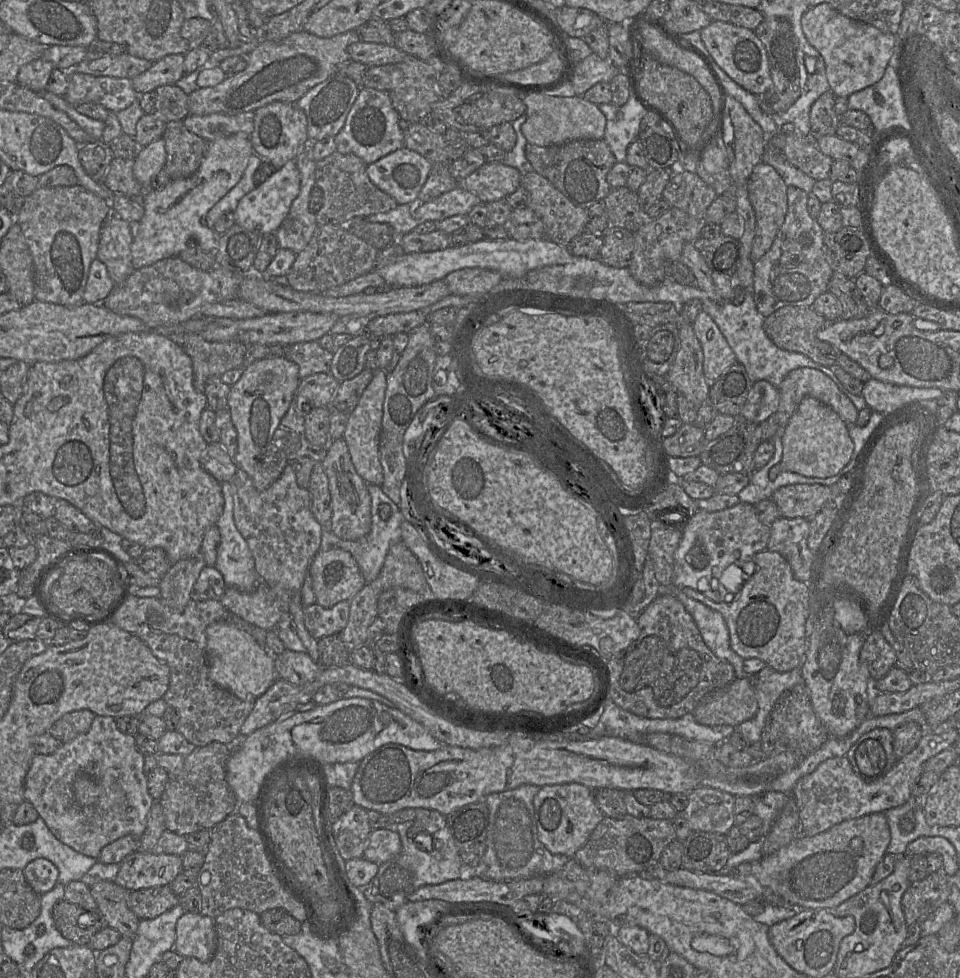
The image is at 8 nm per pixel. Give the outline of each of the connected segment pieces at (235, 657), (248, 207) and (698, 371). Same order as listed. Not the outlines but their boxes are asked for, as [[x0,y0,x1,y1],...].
[[206,622,278,700],[233,160,300,235],[667,324,710,406]]

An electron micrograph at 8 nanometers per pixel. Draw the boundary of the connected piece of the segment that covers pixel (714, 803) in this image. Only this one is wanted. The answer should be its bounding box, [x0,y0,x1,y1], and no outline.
[679,786,736,835]

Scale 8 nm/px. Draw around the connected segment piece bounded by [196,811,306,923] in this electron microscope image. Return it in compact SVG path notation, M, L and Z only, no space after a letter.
M237 811L210 829L210 843L197 874L196 884L201 894L200 913L211 918L231 908L243 908L259 915L279 908L301 923L306 921L303 904L281 885L273 873L257 830L250 828Z

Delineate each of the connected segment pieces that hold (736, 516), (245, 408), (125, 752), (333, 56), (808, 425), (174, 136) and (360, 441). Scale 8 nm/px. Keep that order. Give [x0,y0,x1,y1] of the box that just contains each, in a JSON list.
[[672,501,770,602],[228,356,299,491],[24,715,154,858],[189,30,358,115],[768,396,854,481],[162,121,207,181],[343,370,387,486]]

